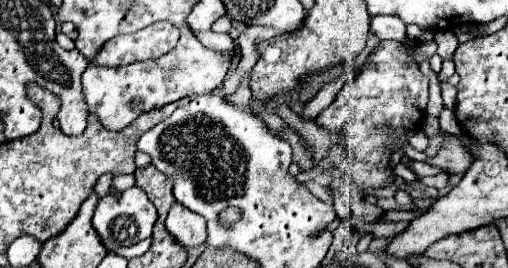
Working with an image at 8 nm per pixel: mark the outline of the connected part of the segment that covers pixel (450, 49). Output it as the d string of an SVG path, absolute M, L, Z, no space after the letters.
M438 30L434 36L434 42L438 44L440 58L452 58L454 50L458 48L458 40L450 30Z

